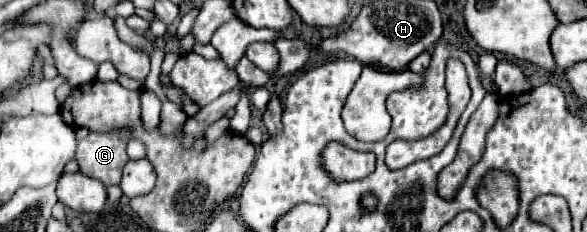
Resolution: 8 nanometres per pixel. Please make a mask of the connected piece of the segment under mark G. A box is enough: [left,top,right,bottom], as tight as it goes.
[77,133,129,187]

